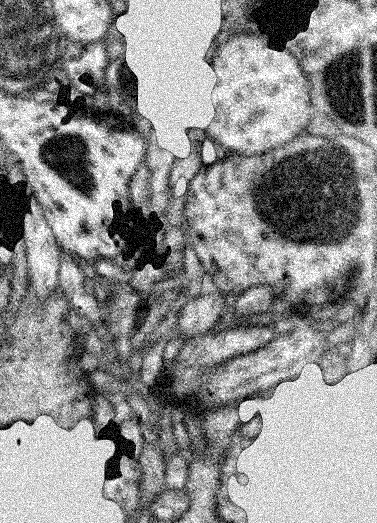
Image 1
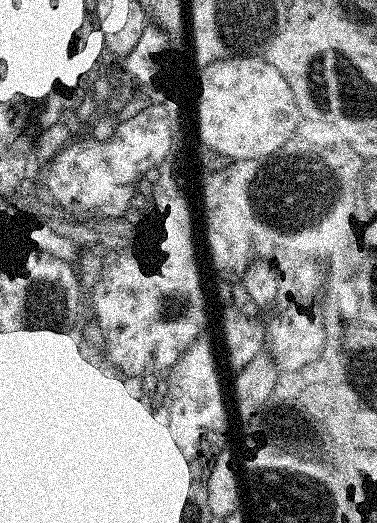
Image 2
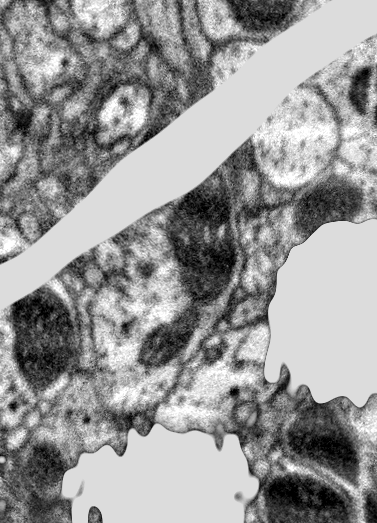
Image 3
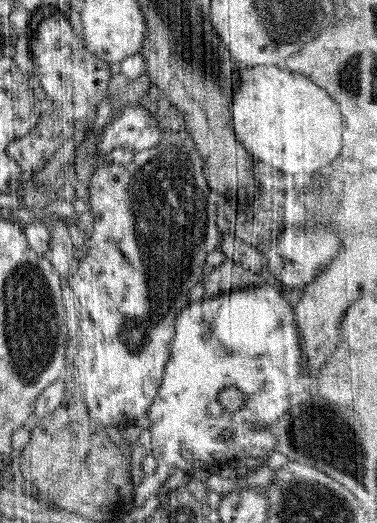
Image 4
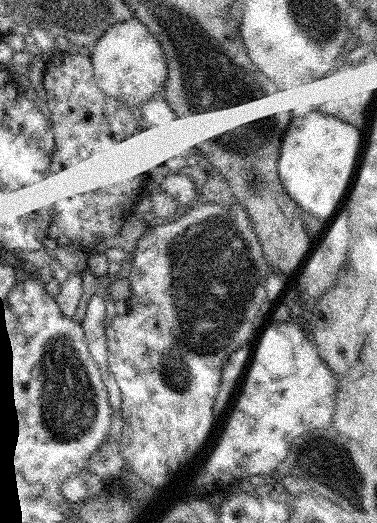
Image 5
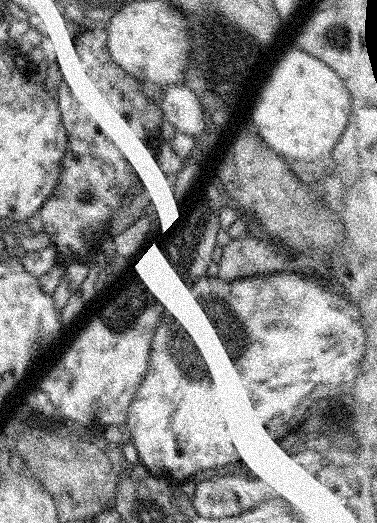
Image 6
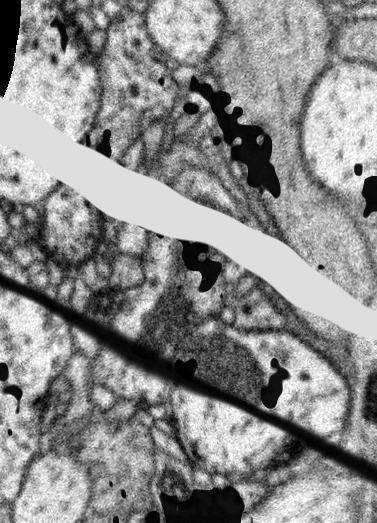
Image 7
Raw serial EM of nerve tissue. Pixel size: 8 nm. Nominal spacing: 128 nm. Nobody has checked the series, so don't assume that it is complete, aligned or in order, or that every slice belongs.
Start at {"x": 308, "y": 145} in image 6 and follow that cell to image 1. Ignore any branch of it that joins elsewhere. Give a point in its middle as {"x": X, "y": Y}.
{"x": 256, "y": 96}

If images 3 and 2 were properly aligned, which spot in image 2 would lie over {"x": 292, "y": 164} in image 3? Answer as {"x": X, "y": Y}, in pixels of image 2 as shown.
{"x": 255, "y": 138}

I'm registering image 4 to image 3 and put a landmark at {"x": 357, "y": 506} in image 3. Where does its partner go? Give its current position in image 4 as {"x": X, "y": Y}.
{"x": 368, "y": 502}

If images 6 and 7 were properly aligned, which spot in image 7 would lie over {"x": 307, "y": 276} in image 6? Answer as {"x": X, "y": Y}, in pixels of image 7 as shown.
{"x": 298, "y": 331}

